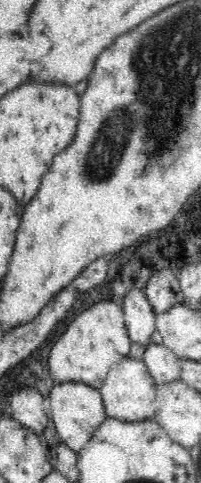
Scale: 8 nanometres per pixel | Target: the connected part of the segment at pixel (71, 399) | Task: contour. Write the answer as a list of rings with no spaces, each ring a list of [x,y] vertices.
[[[78,381],[54,384],[50,390],[47,407],[52,414],[52,422],[60,442],[74,449],[76,453],[82,451],[83,446],[92,438],[94,431],[107,417],[99,389]]]

